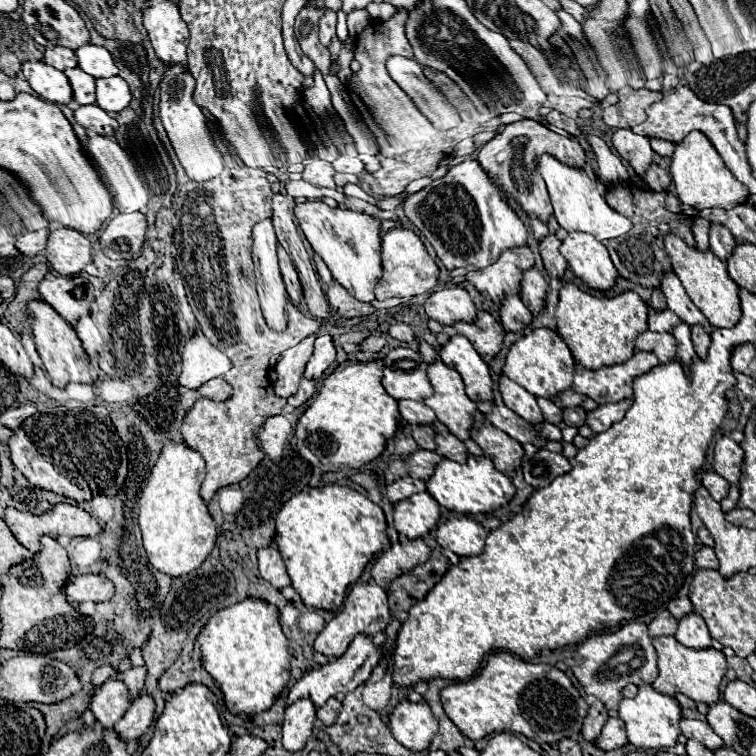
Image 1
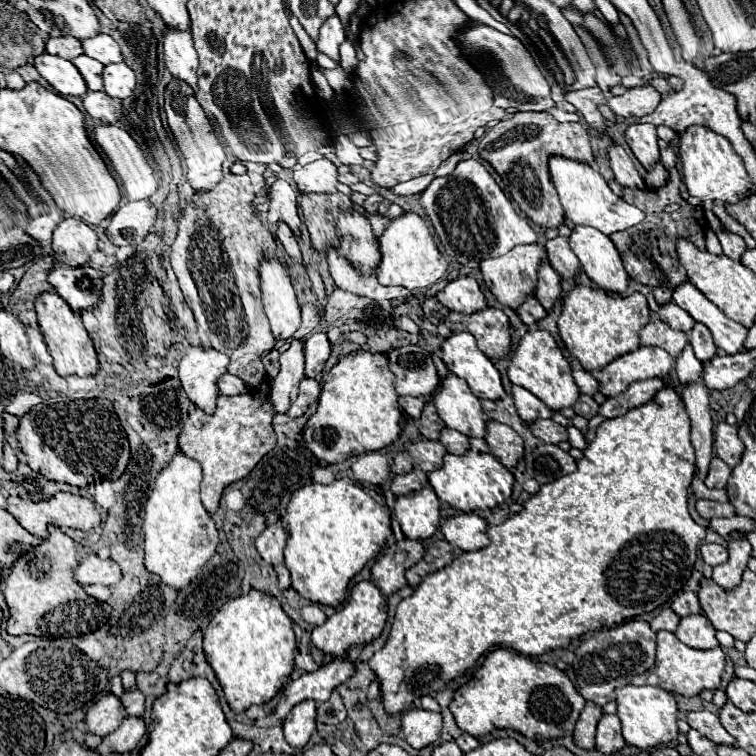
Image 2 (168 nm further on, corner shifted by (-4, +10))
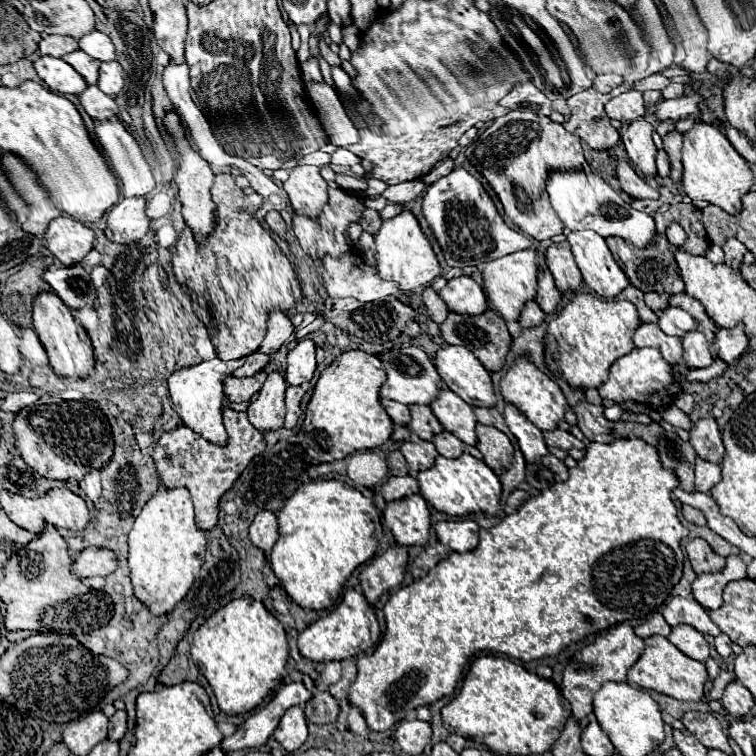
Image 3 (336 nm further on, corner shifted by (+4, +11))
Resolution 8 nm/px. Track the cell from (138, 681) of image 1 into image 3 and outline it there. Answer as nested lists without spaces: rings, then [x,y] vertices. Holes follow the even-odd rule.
[[[117,711],[111,719],[109,719],[109,739],[113,741],[121,741],[127,729],[127,713],[125,711]]]

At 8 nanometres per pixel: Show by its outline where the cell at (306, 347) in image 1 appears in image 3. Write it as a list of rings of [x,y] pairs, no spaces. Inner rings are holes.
[[[275,371],[267,377],[263,389],[251,401],[247,409],[247,417],[259,431],[275,431],[283,427],[285,417],[285,377]]]

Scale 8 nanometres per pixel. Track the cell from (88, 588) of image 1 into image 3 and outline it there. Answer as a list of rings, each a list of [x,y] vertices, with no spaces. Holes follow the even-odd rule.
[[[83,549],[73,563],[73,573],[83,579],[83,577],[107,577],[117,569],[117,557],[111,549]]]

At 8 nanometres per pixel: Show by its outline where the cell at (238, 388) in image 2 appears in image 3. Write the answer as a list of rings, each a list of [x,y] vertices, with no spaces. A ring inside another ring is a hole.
[[[259,371],[257,375],[253,377],[243,377],[243,379],[237,379],[237,377],[227,377],[225,379],[225,395],[229,401],[237,401],[237,403],[243,403],[243,401],[251,401],[253,395],[263,387],[267,379],[267,373]]]

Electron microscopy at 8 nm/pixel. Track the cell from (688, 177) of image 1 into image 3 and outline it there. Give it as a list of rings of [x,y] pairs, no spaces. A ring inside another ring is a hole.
[[[695,123],[693,129],[683,135],[683,169],[681,183],[693,201],[703,199],[731,215],[741,213],[741,197],[751,189],[751,185],[755,185],[755,175],[749,169],[749,163],[717,127],[705,123]]]

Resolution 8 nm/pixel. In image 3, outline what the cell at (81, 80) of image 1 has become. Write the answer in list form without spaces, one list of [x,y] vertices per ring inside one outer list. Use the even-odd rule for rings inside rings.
[[[77,49],[73,53],[67,53],[63,57],[63,61],[67,61],[79,75],[83,75],[83,79],[89,83],[89,85],[95,85],[97,83],[97,77],[99,77],[99,61],[89,57],[85,51]]]

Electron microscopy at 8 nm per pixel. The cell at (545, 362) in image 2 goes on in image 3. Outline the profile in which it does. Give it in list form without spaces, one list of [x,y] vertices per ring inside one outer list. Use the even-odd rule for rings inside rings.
[[[525,357],[515,359],[513,367],[501,379],[499,391],[501,391],[501,395],[503,395],[503,399],[507,403],[515,405],[541,431],[553,431],[553,429],[557,429],[557,423],[563,421],[563,415],[567,411],[567,401],[565,401],[559,385],[553,379],[549,379],[545,373],[541,373],[535,365],[531,365]]]

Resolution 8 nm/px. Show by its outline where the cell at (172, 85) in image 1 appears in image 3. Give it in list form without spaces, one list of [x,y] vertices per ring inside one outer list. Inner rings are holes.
[[[169,111],[169,113],[165,115],[163,123],[165,123],[167,131],[173,135],[175,145],[177,145],[177,151],[181,153],[181,165],[179,165],[179,171],[177,171],[177,175],[175,175],[175,183],[177,183],[177,187],[179,187],[179,199],[181,199],[181,205],[183,205],[183,207],[181,207],[181,213],[183,213],[183,219],[185,219],[187,227],[193,231],[195,241],[197,241],[197,243],[203,243],[203,241],[211,235],[211,231],[215,229],[215,203],[213,203],[211,193],[209,193],[215,175],[213,175],[209,163],[207,163],[197,151],[191,149],[187,137],[185,137],[185,129],[183,129],[183,125],[181,125],[179,115],[177,115],[175,111]]]

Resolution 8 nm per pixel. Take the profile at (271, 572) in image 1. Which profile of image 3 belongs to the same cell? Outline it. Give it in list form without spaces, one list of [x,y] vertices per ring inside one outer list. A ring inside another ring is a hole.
[[[261,511],[255,515],[255,519],[249,527],[249,537],[255,547],[259,547],[261,551],[265,551],[265,555],[269,555],[271,547],[275,545],[277,537],[279,537],[277,531],[279,531],[277,517],[271,511]]]

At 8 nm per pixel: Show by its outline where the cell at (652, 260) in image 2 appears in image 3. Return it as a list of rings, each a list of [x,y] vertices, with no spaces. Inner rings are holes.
[[[663,187],[663,189],[659,189],[659,191],[661,191],[661,197],[659,197],[657,201],[635,199],[635,201],[631,203],[635,209],[645,211],[645,213],[651,213],[651,215],[655,215],[657,209],[659,209],[661,205],[669,203],[671,211],[669,211],[667,215],[659,217],[659,221],[657,221],[657,239],[655,239],[655,245],[653,245],[653,247],[647,247],[647,249],[633,247],[633,245],[629,245],[629,243],[619,247],[615,237],[609,237],[609,239],[607,239],[607,245],[609,245],[609,249],[613,251],[613,255],[615,255],[617,263],[619,263],[619,267],[621,267],[621,269],[625,271],[625,275],[629,277],[631,285],[635,285],[637,289],[641,289],[643,293],[647,293],[647,291],[655,291],[655,293],[675,295],[675,293],[683,293],[683,281],[681,281],[681,275],[679,275],[679,267],[677,267],[677,263],[675,263],[675,251],[677,251],[677,247],[671,247],[671,243],[669,243],[667,237],[665,237],[665,229],[667,229],[667,225],[669,225],[671,221],[679,221],[679,223],[683,225],[683,229],[689,231],[689,237],[693,237],[693,239],[697,239],[697,237],[705,239],[705,251],[709,249],[709,239],[707,239],[707,233],[705,233],[705,231],[699,233],[699,227],[701,227],[701,211],[699,211],[699,209],[693,209],[693,213],[695,213],[695,219],[693,219],[693,217],[691,217],[691,211],[689,211],[689,205],[683,205],[683,201],[681,201],[681,193],[679,193],[677,189]],[[673,203],[677,203],[677,207],[673,207]],[[695,227],[697,227],[697,229],[695,229]]]

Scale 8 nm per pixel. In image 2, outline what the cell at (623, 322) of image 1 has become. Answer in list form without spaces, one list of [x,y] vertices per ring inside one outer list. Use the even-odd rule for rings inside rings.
[[[579,284],[563,298],[563,312],[557,320],[557,326],[565,348],[581,362],[581,366],[585,370],[597,370],[615,358],[637,350],[641,346],[639,330],[649,320],[651,310],[641,292],[633,292],[629,296],[609,296],[603,290]]]

